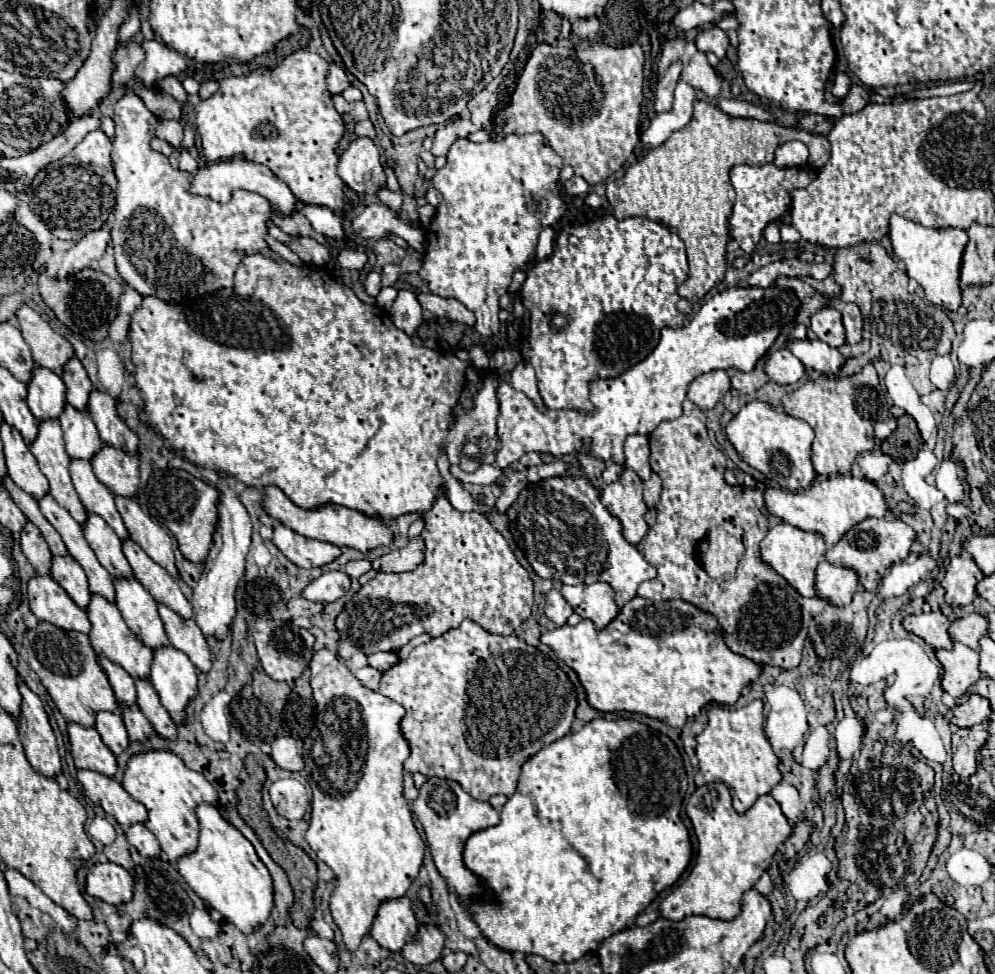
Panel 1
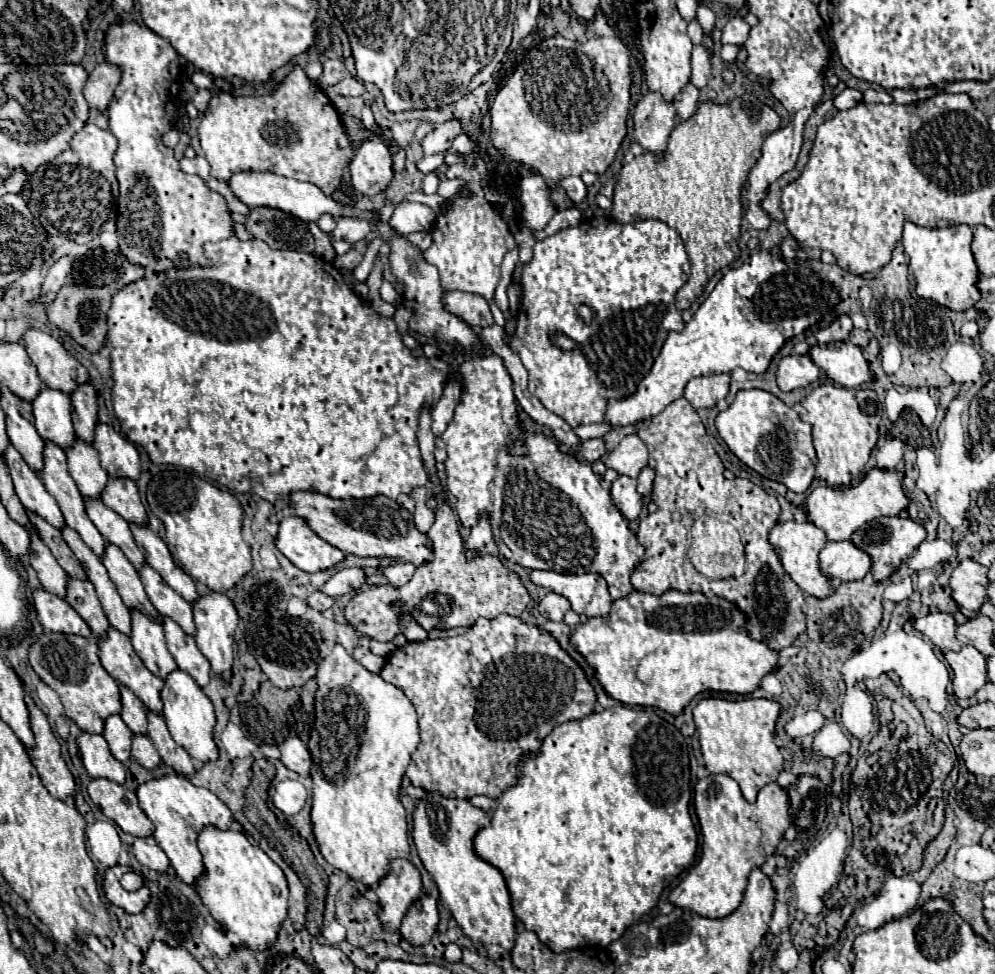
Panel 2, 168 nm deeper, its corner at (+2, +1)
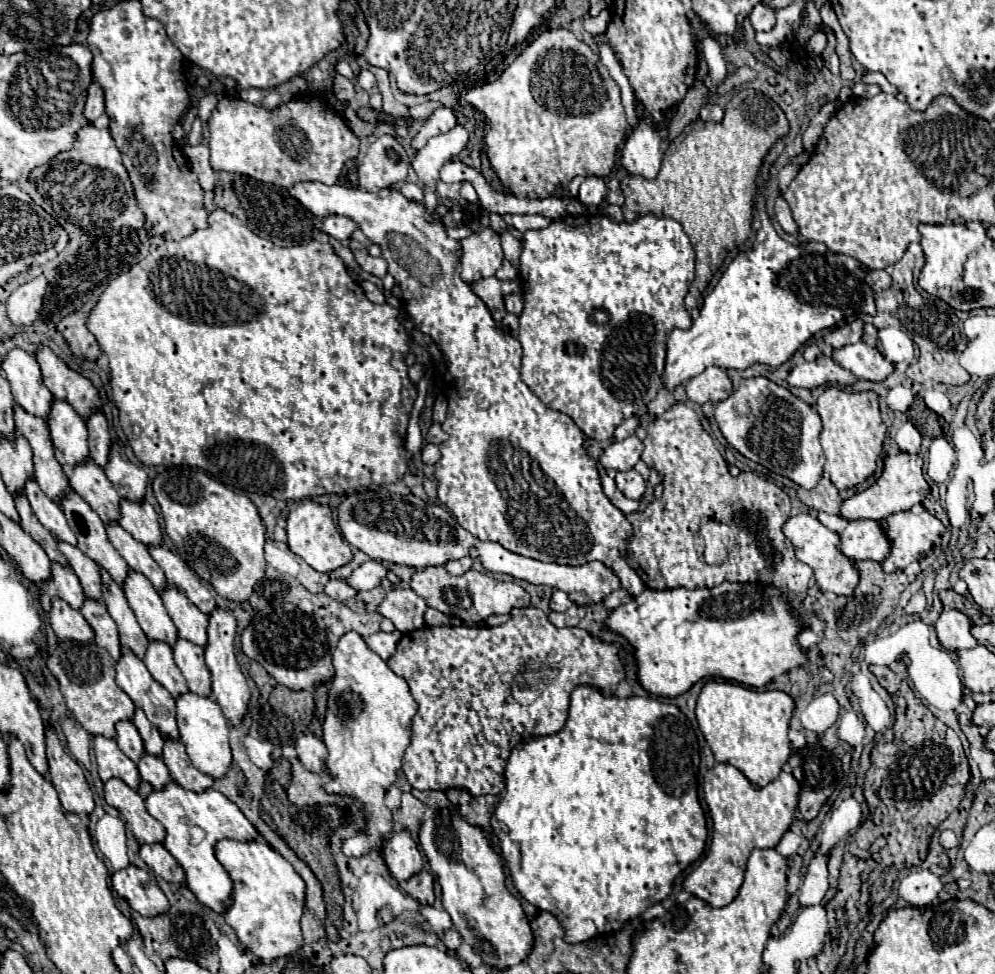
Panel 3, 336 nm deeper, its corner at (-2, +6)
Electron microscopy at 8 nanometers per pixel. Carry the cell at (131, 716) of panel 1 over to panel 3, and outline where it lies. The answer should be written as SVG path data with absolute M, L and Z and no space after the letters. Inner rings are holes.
M148 752L140 758L138 770L140 770L142 780L148 782L154 790L162 790L170 782L170 774L168 774L164 760L158 758L158 756L152 756Z

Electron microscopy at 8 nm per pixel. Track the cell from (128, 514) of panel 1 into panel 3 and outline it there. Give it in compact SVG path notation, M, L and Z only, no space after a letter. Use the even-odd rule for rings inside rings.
M162 546L148 548L148 550L150 550L150 556L156 560L156 564L164 570L166 580L172 588L188 596L204 614L212 614L216 610L216 602L208 586L200 580L200 576L196 576L196 572L188 568L184 560L180 560L170 550L164 550Z

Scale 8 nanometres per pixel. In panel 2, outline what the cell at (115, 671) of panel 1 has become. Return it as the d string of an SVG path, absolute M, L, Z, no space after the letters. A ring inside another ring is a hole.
M120 685L120 699L122 699L120 717L124 719L128 729L132 733L146 733L146 707L144 707L144 703L126 685Z

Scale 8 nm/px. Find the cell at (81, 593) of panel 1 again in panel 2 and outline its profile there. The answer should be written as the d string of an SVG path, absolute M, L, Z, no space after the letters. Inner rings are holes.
M68 577L66 601L72 605L72 609L76 609L76 613L80 613L80 617L84 617L84 621L88 621L88 625L96 637L100 637L100 633L104 633L104 629L110 627L110 623L102 611L102 605L98 601L98 595L88 579Z

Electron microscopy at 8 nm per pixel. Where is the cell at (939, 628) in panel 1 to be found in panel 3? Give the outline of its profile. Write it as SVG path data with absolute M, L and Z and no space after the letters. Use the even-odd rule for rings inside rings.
M944 610L936 622L936 632L942 648L952 652L978 646L978 640L970 634L970 628L970 618L958 610Z

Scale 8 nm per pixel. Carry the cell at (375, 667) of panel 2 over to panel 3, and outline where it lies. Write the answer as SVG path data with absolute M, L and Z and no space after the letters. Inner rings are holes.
M398 630L394 632L376 632L372 636L366 638L366 644L382 658L382 660L388 660L392 654L396 651L396 644L398 640L402 638L402 634Z

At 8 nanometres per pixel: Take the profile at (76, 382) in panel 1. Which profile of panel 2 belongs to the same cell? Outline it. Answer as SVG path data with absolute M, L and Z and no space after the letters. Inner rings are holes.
M82 383L70 395L72 399L72 423L78 437L84 441L92 441L92 429L98 421L98 407L96 407L96 391L92 383Z

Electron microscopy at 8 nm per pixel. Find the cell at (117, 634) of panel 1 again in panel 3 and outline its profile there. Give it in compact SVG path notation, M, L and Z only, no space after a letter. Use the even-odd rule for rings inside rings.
M122 648L122 658L116 664L116 684L130 696L130 700L144 710L146 718L150 720L152 726L158 728L158 732L170 740L178 740L178 726L176 726L176 702L172 700L172 696L168 696L168 692L164 692L164 688L160 688L160 684L156 684L156 680L152 680L152 674L148 672L148 668L144 668L144 662L138 660L132 652L128 652L126 648Z

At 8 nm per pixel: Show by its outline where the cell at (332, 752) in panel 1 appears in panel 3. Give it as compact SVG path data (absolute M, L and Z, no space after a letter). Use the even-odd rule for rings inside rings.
M346 632L332 662L336 674L330 682L328 710L324 720L324 744L328 748L326 766L332 780L326 792L348 794L362 800L370 812L368 826L362 834L344 842L346 856L364 856L376 846L382 846L392 836L392 814L386 808L384 794L396 782L396 772L402 768L402 756L410 744L410 724L416 714L416 702L404 678L396 676L388 664L374 654L358 632Z

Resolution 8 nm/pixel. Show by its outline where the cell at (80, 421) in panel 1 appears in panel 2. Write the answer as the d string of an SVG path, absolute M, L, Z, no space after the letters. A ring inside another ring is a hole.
M76 437L70 447L66 447L68 471L76 481L80 493L84 497L100 497L100 489L104 489L104 481L108 481L108 473L100 465L98 451Z

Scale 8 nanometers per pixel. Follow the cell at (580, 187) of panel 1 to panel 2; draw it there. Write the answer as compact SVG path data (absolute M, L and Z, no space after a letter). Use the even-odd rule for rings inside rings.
M566 177L566 179L560 179L556 183L562 191L566 191L566 195L574 201L574 203L580 203L584 197L586 197L586 185L580 177Z

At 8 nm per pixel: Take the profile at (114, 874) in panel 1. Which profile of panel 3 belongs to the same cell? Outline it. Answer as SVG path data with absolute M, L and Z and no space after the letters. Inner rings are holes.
M138 866L114 872L112 886L130 904L130 908L142 916L160 916L170 908L168 898L156 884L156 878Z

